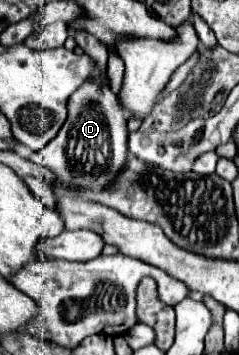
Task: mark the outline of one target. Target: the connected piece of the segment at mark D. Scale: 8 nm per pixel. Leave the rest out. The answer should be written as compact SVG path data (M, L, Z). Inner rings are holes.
M94 78L86 80L70 98L68 98L68 118L62 124L60 132L40 150L30 156L42 168L50 168L64 186L80 186L84 190L102 190L114 180L122 164L126 162L126 112L118 104L118 98L112 94L110 86L104 80Z

